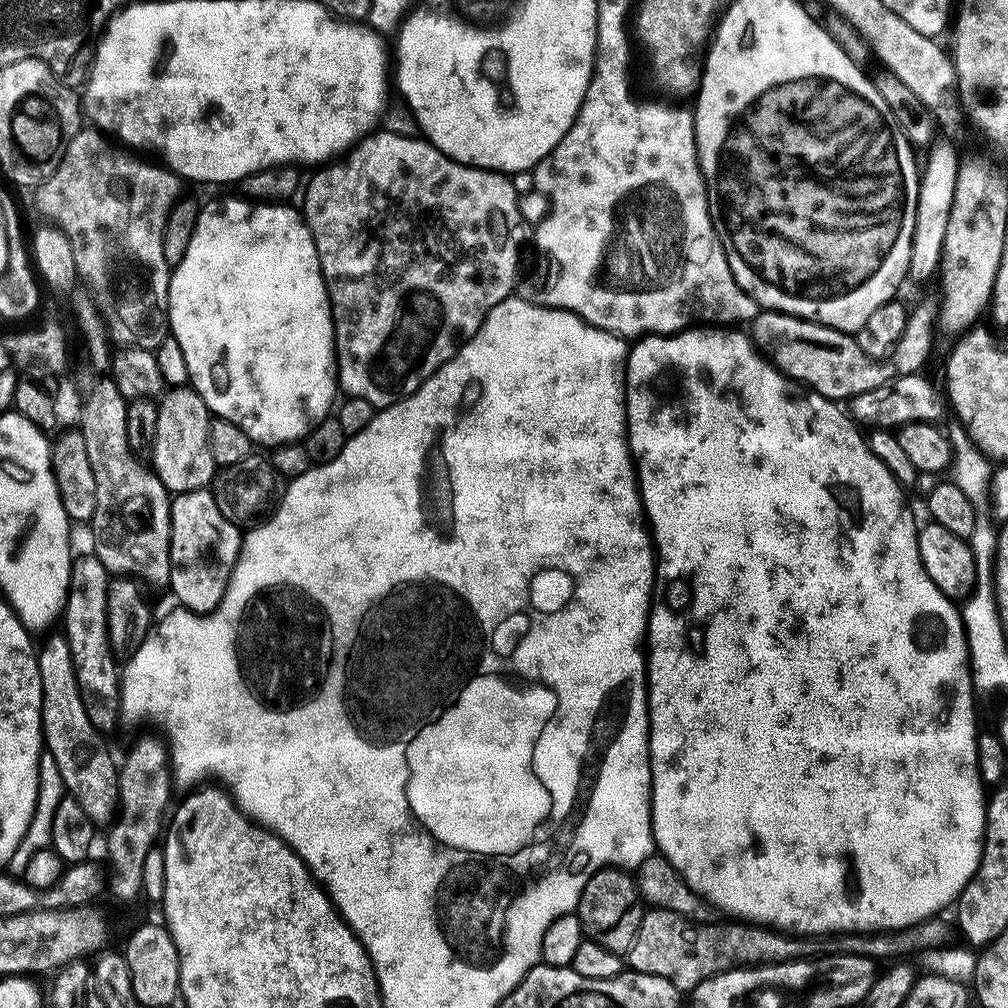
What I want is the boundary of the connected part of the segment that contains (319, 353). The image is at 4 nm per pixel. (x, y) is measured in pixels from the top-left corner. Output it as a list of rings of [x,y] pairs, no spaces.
[[[239,199],[216,204],[213,208],[201,207],[186,258],[171,269],[168,278],[168,327],[178,346],[182,346],[191,387],[204,399],[213,417],[234,422],[234,426],[242,429],[256,446],[295,444],[303,441],[316,425],[329,419],[331,412],[328,411],[332,403],[333,408],[337,403],[336,331],[332,329],[332,303],[328,301],[328,288],[324,285],[318,250],[303,215],[297,209],[295,212],[288,208],[292,206],[284,202],[260,202],[253,206],[247,199]]]

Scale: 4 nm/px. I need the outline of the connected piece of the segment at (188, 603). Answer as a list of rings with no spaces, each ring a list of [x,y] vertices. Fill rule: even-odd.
[[[199,488],[171,497],[172,537],[170,538],[170,592],[191,612],[207,614],[220,605],[228,588],[242,547],[242,532],[231,524],[214,502],[211,491]]]

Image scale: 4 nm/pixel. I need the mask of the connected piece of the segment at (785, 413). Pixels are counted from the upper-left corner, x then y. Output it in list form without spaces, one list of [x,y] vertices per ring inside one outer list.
[[[696,326],[696,327],[693,327],[693,328],[692,328],[692,329],[691,329],[691,330],[685,330],[685,331],[682,331],[682,332],[677,332],[677,333],[675,333],[675,334],[673,334],[673,335],[670,335],[670,336],[657,336],[657,335],[655,335],[655,334],[649,334],[649,335],[647,335],[647,336],[645,336],[645,337],[643,337],[643,338],[640,338],[640,339],[637,339],[637,340],[636,340],[636,341],[635,341],[635,343],[633,343],[633,344],[632,344],[632,345],[631,345],[631,348],[630,348],[630,351],[629,351],[629,353],[628,353],[628,362],[627,362],[627,365],[626,365],[626,419],[627,419],[627,421],[628,421],[628,447],[629,447],[629,449],[630,449],[630,451],[631,451],[631,454],[632,454],[632,459],[633,459],[633,461],[634,461],[634,463],[635,463],[635,466],[636,466],[636,475],[637,475],[637,477],[638,477],[638,483],[639,483],[639,485],[640,485],[640,499],[641,499],[641,500],[643,500],[643,502],[644,502],[644,511],[645,511],[645,513],[646,513],[646,520],[647,520],[647,523],[648,523],[648,524],[649,524],[649,525],[650,525],[650,532],[651,532],[651,535],[652,535],[652,536],[653,536],[653,537],[654,537],[654,552],[655,552],[655,555],[656,555],[656,556],[657,556],[657,557],[658,557],[658,563],[657,563],[657,566],[656,566],[656,587],[655,587],[655,589],[654,589],[654,595],[653,595],[653,597],[652,597],[652,610],[651,610],[651,612],[649,612],[649,614],[648,614],[648,635],[647,635],[647,637],[646,637],[646,683],[647,683],[647,686],[648,686],[648,753],[649,753],[649,754],[650,754],[650,766],[651,766],[651,767],[652,767],[652,790],[651,790],[651,793],[650,793],[650,803],[651,803],[651,806],[652,806],[652,838],[653,838],[653,841],[654,841],[654,844],[655,844],[655,847],[656,847],[656,848],[657,848],[657,849],[658,849],[658,852],[659,852],[659,855],[662,855],[662,856],[665,856],[665,857],[666,857],[666,859],[668,859],[668,861],[669,861],[669,862],[670,862],[670,866],[674,866],[674,870],[675,870],[675,871],[676,871],[676,873],[677,873],[677,874],[679,874],[679,875],[680,875],[680,876],[681,876],[681,878],[683,878],[683,880],[684,880],[684,881],[685,881],[685,882],[686,882],[686,886],[690,886],[690,890],[694,890],[694,891],[695,891],[695,892],[697,892],[697,894],[699,894],[699,896],[700,896],[700,899],[701,899],[701,900],[703,900],[703,901],[704,901],[704,903],[705,903],[705,905],[708,905],[708,906],[711,906],[711,907],[712,907],[712,904],[713,904],[713,906],[714,906],[714,907],[716,907],[716,908],[717,908],[717,910],[718,910],[718,911],[720,911],[720,912],[725,912],[725,914],[726,914],[726,915],[728,915],[728,916],[725,916],[725,917],[728,917],[728,918],[735,918],[735,919],[736,919],[736,920],[737,920],[737,921],[740,921],[740,922],[751,922],[751,923],[753,923],[753,924],[755,924],[755,925],[757,925],[757,926],[759,926],[759,927],[761,927],[761,928],[769,928],[769,929],[771,929],[771,930],[775,930],[775,931],[777,931],[777,932],[781,932],[781,933],[783,933],[783,934],[791,934],[791,935],[792,935],[792,936],[793,936],[793,937],[796,937],[796,938],[824,938],[824,937],[827,937],[827,936],[828,936],[828,935],[829,935],[829,934],[835,934],[835,933],[837,933],[837,932],[859,932],[859,933],[861,933],[861,934],[871,934],[871,933],[874,933],[874,932],[893,932],[893,930],[894,930],[894,929],[895,929],[895,928],[905,928],[905,927],[906,927],[906,926],[910,926],[910,925],[911,925],[911,924],[917,924],[917,923],[918,923],[918,922],[922,922],[922,921],[923,921],[923,920],[928,920],[928,919],[929,919],[929,918],[930,918],[930,917],[932,917],[932,916],[935,916],[935,915],[937,915],[937,914],[940,914],[940,913],[943,913],[943,912],[944,912],[944,911],[945,911],[945,910],[944,910],[944,909],[943,909],[943,908],[944,908],[944,907],[946,907],[946,906],[947,906],[947,904],[948,904],[948,907],[949,907],[949,906],[952,906],[952,905],[955,905],[955,903],[956,903],[956,901],[957,901],[957,900],[959,900],[959,898],[960,898],[960,895],[961,895],[961,894],[962,894],[962,890],[963,890],[963,889],[964,889],[964,888],[965,888],[965,886],[967,886],[967,884],[968,884],[968,883],[969,883],[969,882],[970,882],[970,878],[971,878],[971,877],[972,877],[972,875],[973,875],[973,874],[974,874],[974,873],[976,873],[976,871],[977,871],[977,870],[978,870],[978,866],[979,866],[979,865],[980,865],[980,855],[981,855],[981,854],[982,854],[982,850],[983,850],[983,849],[984,849],[984,822],[985,822],[985,819],[986,819],[986,788],[985,788],[985,785],[984,785],[984,784],[983,784],[983,783],[982,783],[982,779],[981,779],[981,774],[980,774],[980,766],[979,766],[979,755],[978,755],[978,754],[977,754],[977,753],[976,753],[976,743],[977,743],[977,737],[978,737],[978,729],[977,729],[977,730],[976,730],[976,700],[975,700],[975,698],[974,698],[974,697],[972,697],[972,694],[973,694],[973,695],[974,695],[974,687],[973,687],[973,681],[972,681],[972,669],[971,669],[971,667],[970,667],[970,653],[969,653],[969,650],[968,650],[968,638],[967,638],[967,635],[966,635],[966,633],[965,633],[965,630],[964,630],[964,622],[963,622],[963,619],[962,619],[962,612],[961,612],[961,609],[960,609],[960,608],[959,608],[959,607],[957,607],[957,605],[956,605],[956,604],[955,604],[955,603],[953,603],[953,601],[951,601],[951,600],[949,600],[949,599],[948,599],[948,597],[946,597],[946,596],[944,596],[944,595],[943,595],[943,594],[942,594],[942,590],[938,590],[938,586],[934,586],[934,582],[933,582],[933,581],[932,581],[932,579],[931,579],[931,578],[930,578],[930,574],[926,574],[926,566],[925,566],[925,565],[924,565],[924,563],[923,563],[923,562],[922,562],[922,558],[921,558],[921,557],[920,557],[920,534],[919,534],[919,531],[918,531],[918,523],[917,523],[917,524],[916,524],[916,520],[915,520],[915,518],[914,518],[914,517],[912,517],[912,512],[911,512],[911,510],[910,510],[910,509],[908,509],[908,504],[907,504],[907,502],[906,502],[906,501],[904,501],[904,492],[905,492],[905,489],[904,489],[904,488],[903,488],[903,487],[902,487],[902,485],[900,485],[900,483],[899,483],[899,482],[897,482],[897,480],[895,480],[895,479],[894,479],[894,477],[893,477],[893,476],[892,476],[892,472],[891,472],[891,470],[889,470],[889,468],[887,468],[887,466],[885,466],[885,464],[883,464],[883,463],[882,463],[882,461],[880,461],[880,459],[878,459],[878,458],[877,458],[877,456],[875,456],[875,455],[874,455],[874,453],[872,453],[872,445],[871,445],[871,443],[869,443],[869,441],[868,441],[868,440],[867,440],[867,439],[866,439],[866,436],[863,436],[863,434],[862,434],[862,433],[860,433],[860,432],[859,432],[859,430],[860,430],[860,431],[861,431],[861,429],[860,429],[860,428],[859,428],[859,427],[858,427],[858,424],[857,424],[857,421],[855,421],[855,420],[853,420],[853,419],[852,419],[852,417],[851,417],[851,415],[849,415],[849,413],[848,413],[848,412],[847,412],[847,411],[845,411],[845,409],[844,409],[844,408],[843,408],[843,407],[841,407],[841,405],[840,405],[840,404],[839,404],[839,403],[837,403],[837,401],[835,401],[835,400],[829,400],[829,399],[828,399],[828,397],[826,397],[826,396],[820,396],[820,395],[819,395],[819,394],[818,394],[818,393],[817,393],[817,392],[814,392],[814,391],[811,391],[811,390],[797,390],[797,389],[796,389],[796,388],[795,388],[795,387],[794,387],[794,384],[793,384],[793,381],[791,381],[791,380],[789,380],[789,379],[788,379],[788,377],[787,377],[787,376],[785,376],[785,375],[784,375],[784,373],[782,373],[782,372],[779,372],[779,371],[778,371],[778,369],[776,369],[776,367],[775,367],[775,366],[774,366],[774,365],[772,365],[772,364],[771,364],[771,363],[770,363],[770,362],[769,362],[769,361],[768,361],[768,360],[767,360],[767,359],[765,359],[765,357],[764,357],[764,356],[763,356],[763,355],[761,355],[761,353],[760,353],[760,352],[759,352],[759,351],[758,351],[758,350],[757,350],[757,348],[756,348],[756,346],[755,346],[755,345],[754,345],[754,344],[753,344],[753,343],[752,343],[752,341],[751,341],[751,339],[749,339],[749,337],[748,337],[748,336],[747,336],[747,335],[745,335],[745,333],[744,333],[744,336],[743,336],[743,334],[742,334],[742,333],[740,333],[740,330],[725,330],[725,329],[724,329],[724,328],[723,328],[723,327],[720,327],[720,326]]]

